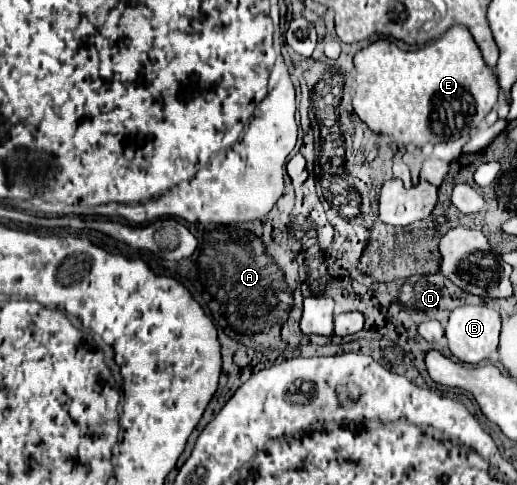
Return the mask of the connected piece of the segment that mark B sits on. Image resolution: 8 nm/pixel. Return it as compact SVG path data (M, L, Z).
M488 306L452 310L446 338L452 356L464 364L480 364L498 348L500 314Z

